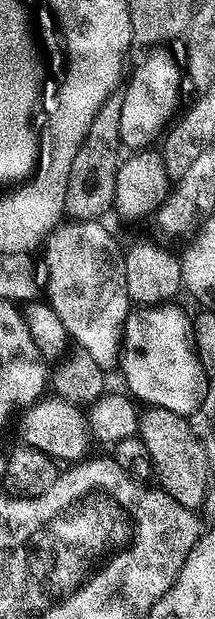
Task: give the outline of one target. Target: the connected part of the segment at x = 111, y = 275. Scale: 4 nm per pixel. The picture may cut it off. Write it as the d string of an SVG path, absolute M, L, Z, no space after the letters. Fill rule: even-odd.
M94 221L58 226L44 244L43 251L46 251L45 263L49 266L49 296L47 296L49 306L55 309L59 321L63 321L63 329L67 329L70 340L76 346L87 349L95 365L110 369L109 367L118 366L121 357L123 328L131 304L125 288L125 272L119 262L119 251L117 255L117 243L105 225L104 222Z

